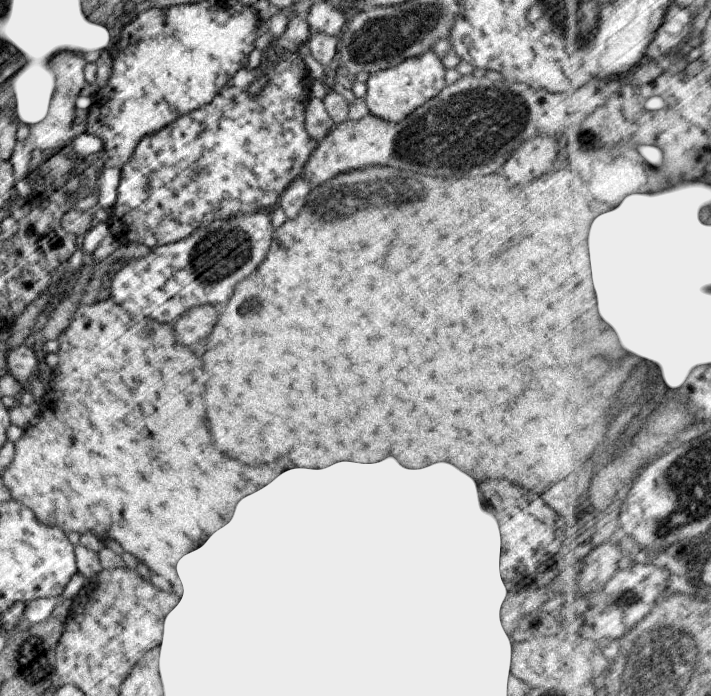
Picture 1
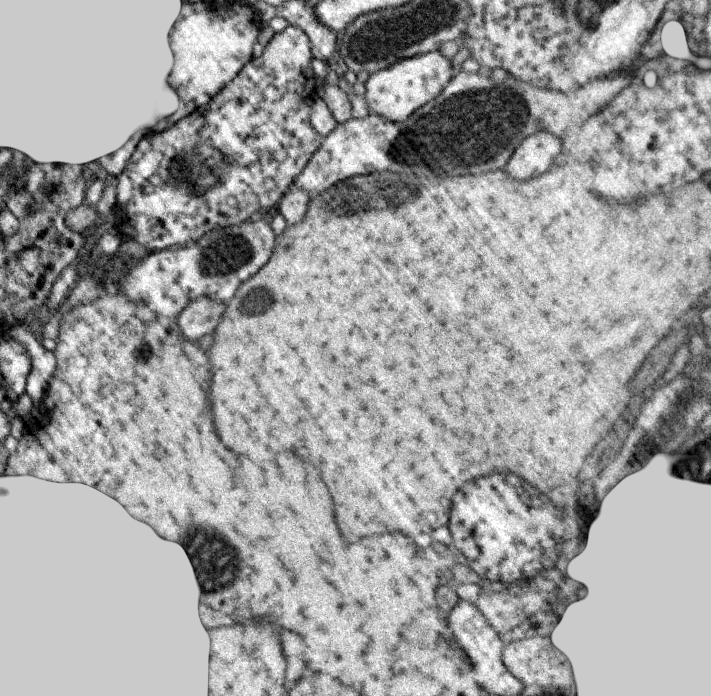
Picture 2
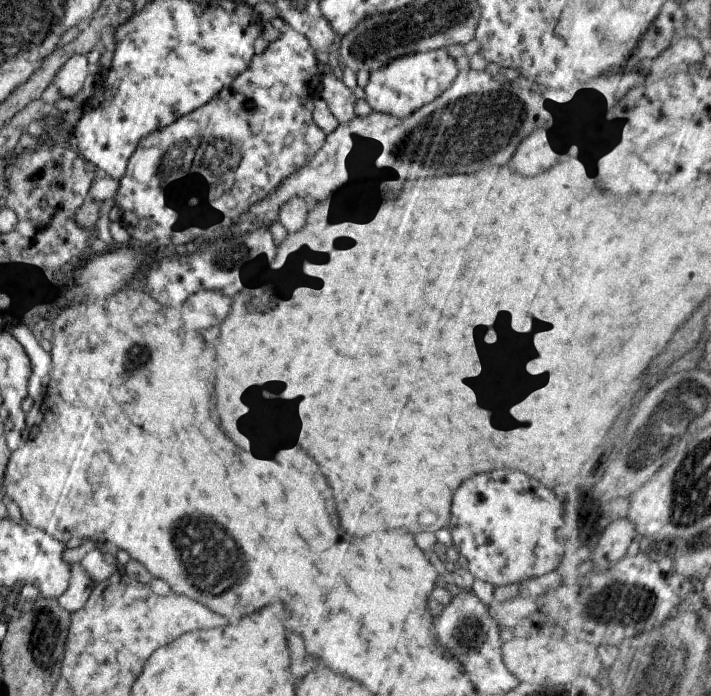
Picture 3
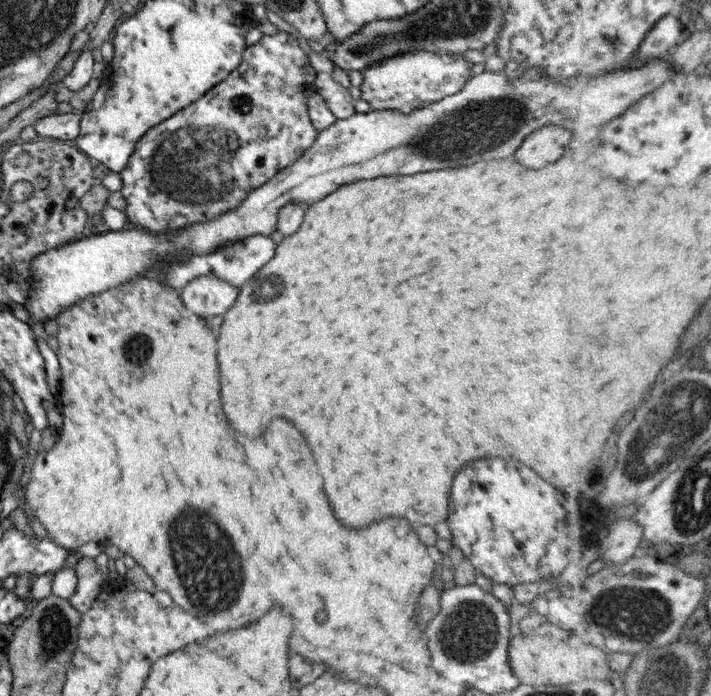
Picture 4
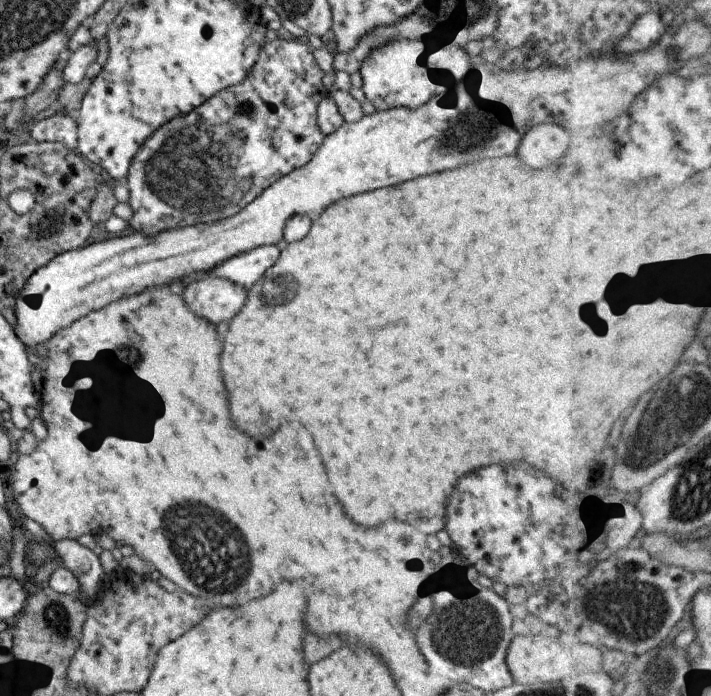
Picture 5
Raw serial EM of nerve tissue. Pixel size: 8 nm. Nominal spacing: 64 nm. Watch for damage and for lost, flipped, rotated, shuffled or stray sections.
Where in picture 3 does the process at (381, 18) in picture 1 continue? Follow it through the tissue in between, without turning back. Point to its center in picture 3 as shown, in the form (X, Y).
(448, 15)

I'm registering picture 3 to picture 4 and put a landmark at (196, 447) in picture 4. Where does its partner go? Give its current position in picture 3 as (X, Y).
(196, 453)

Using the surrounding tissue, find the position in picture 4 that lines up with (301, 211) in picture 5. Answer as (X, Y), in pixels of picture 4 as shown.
(296, 207)

